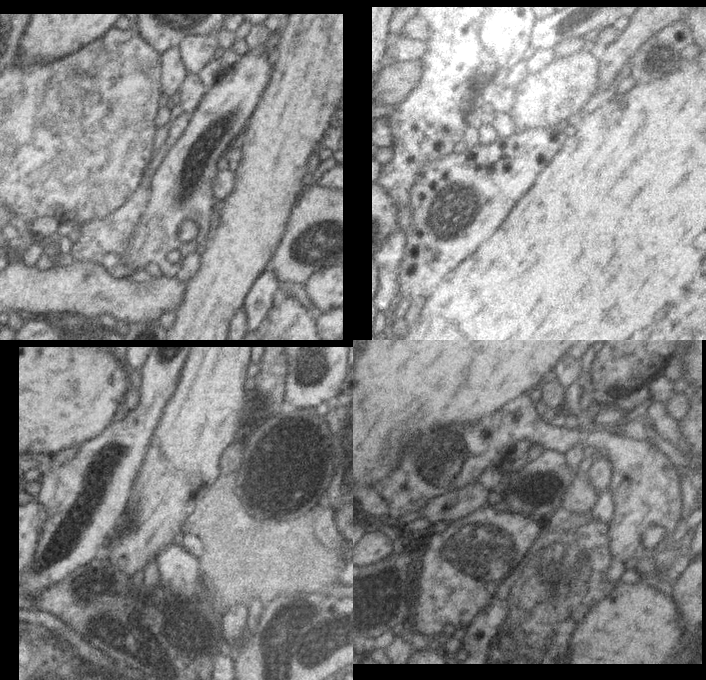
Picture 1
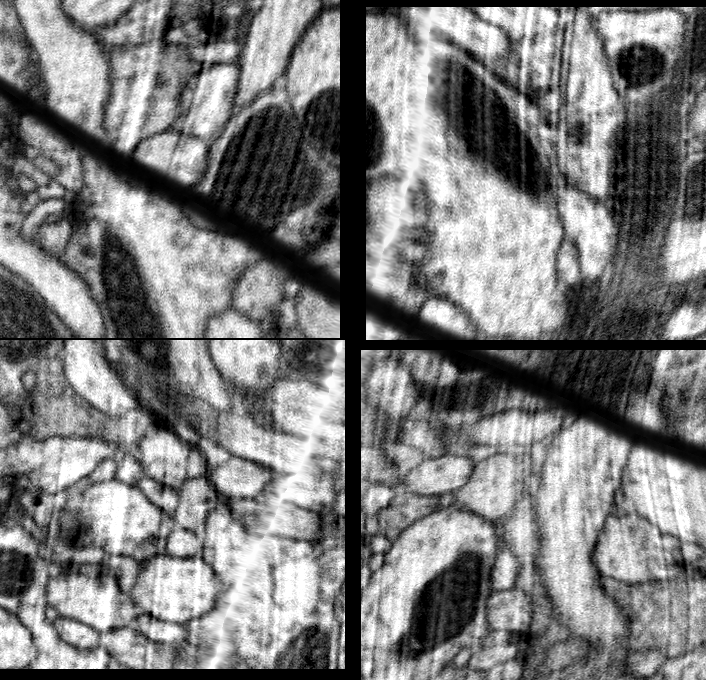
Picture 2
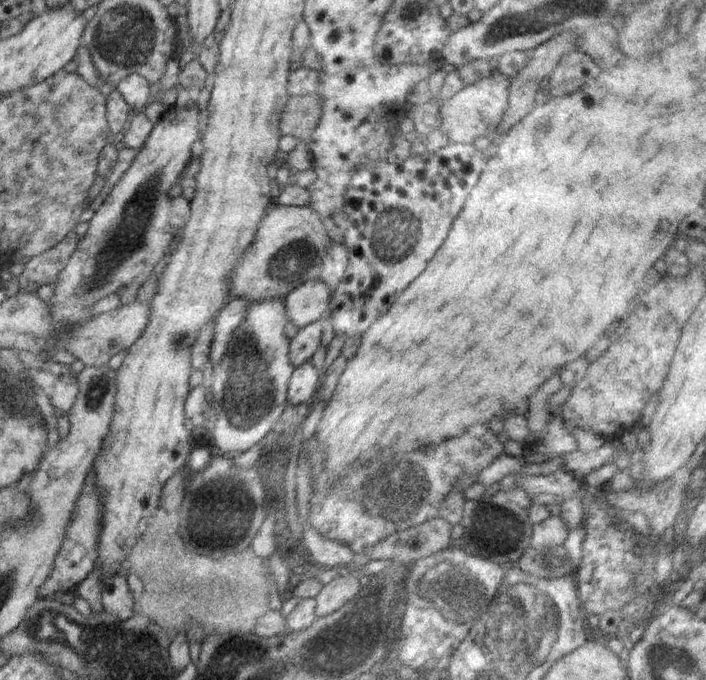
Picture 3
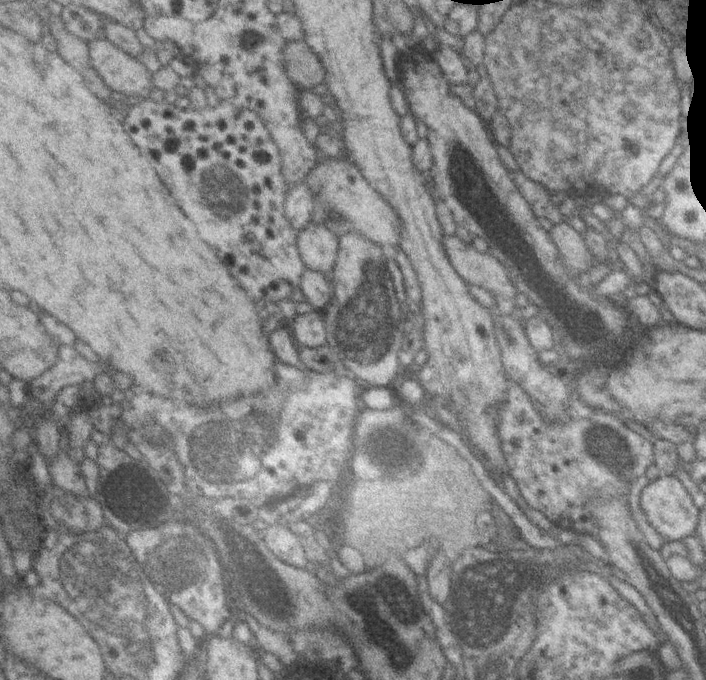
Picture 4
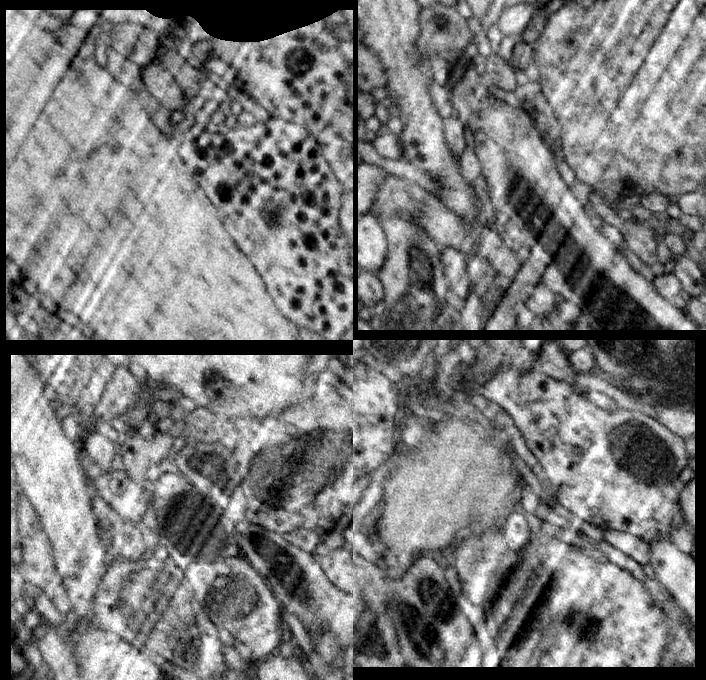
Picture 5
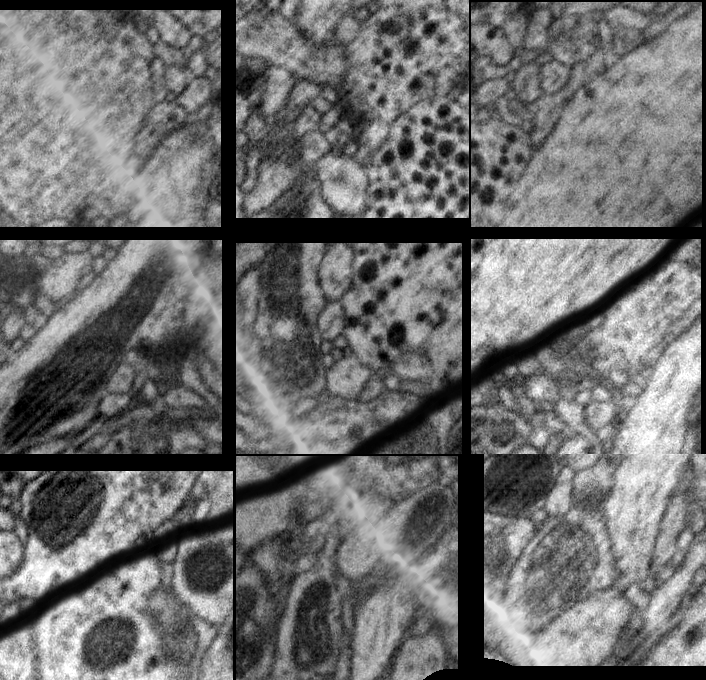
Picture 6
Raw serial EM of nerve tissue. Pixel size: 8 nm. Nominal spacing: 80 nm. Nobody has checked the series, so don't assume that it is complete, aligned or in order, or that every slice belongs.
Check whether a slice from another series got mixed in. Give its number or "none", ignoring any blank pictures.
2

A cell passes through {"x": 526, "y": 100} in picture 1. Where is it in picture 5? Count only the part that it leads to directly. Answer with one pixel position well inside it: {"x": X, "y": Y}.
{"x": 159, "y": 84}

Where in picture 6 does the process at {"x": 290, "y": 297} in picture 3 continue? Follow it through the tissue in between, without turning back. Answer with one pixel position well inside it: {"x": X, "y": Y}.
{"x": 337, "y": 267}

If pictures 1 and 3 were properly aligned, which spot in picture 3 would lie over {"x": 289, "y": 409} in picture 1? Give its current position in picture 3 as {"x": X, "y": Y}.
{"x": 221, "y": 453}

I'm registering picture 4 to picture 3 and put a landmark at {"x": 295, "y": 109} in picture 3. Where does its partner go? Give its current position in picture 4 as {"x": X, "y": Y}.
{"x": 294, "y": 54}

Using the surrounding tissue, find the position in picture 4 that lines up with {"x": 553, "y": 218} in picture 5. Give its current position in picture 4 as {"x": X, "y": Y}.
{"x": 503, "y": 214}

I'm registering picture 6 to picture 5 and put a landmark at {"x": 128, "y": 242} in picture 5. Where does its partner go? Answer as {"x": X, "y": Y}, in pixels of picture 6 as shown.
{"x": 583, "y": 254}

